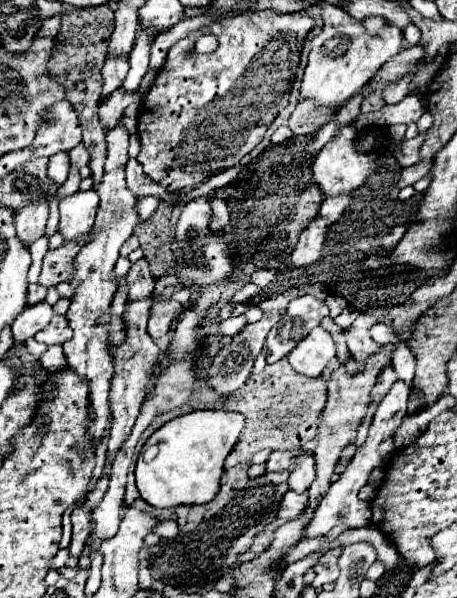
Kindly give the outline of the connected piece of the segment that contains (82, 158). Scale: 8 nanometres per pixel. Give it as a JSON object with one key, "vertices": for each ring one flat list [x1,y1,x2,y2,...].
{"vertices":[[83,143,74,147,68,154,71,165,76,166,78,169,82,166,86,166,90,159,90,154]]}

